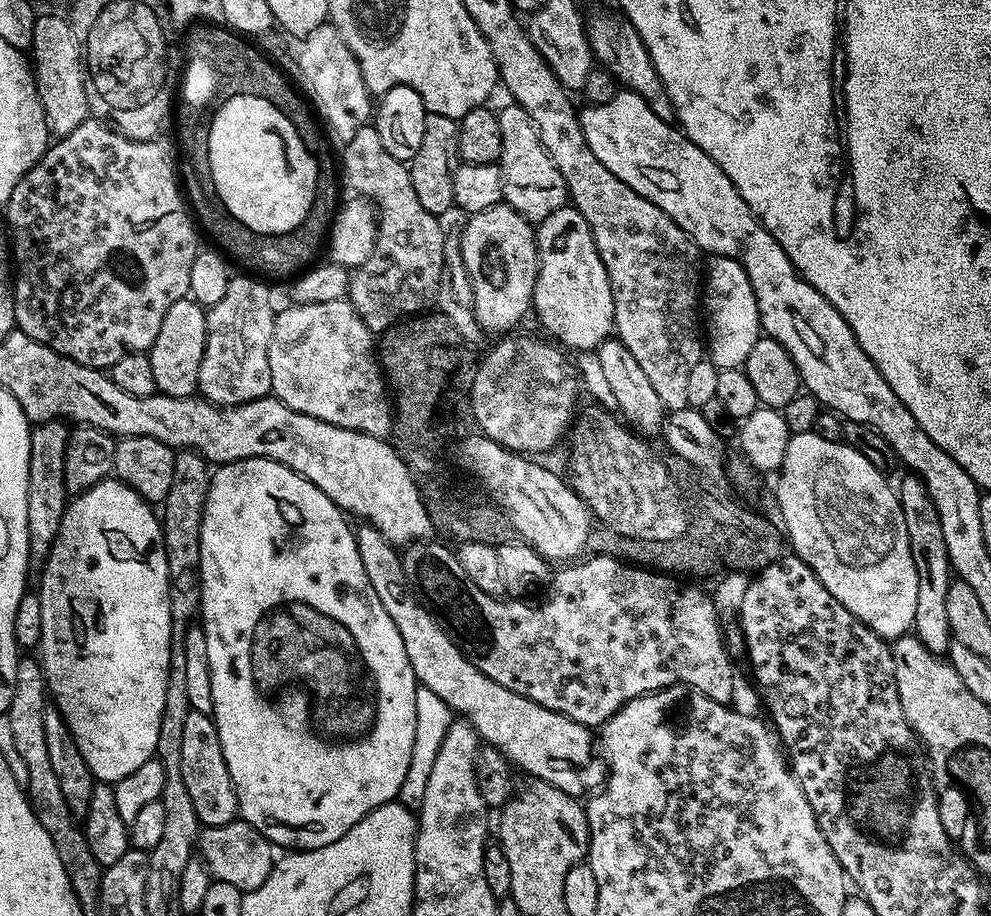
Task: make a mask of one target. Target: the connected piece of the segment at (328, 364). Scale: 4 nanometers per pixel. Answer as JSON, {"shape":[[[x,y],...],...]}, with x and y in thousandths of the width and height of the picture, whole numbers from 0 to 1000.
{"shape":[[[346,325],[325,331],[298,332],[280,342],[276,360],[273,361],[270,390],[273,429],[294,447],[365,474],[387,478],[395,473],[398,445],[386,402],[382,397],[379,371],[357,338],[354,329]]]}

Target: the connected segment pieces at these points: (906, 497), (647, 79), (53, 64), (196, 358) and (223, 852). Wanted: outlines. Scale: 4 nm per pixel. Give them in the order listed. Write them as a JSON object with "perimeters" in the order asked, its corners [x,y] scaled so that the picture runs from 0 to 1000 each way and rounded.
{"perimeters":[[[[912,517],[906,527],[906,540],[910,552],[910,566],[914,566],[914,583],[918,587],[918,605],[922,609],[922,622],[926,622],[926,657],[952,660],[957,639],[962,634],[960,614],[956,607],[955,595],[951,587],[947,557],[935,537],[930,521]]],[[[605,13],[602,17],[594,16],[591,25],[593,28],[593,45],[597,51],[600,69],[622,86],[623,93],[629,94],[633,99],[644,103],[664,129],[673,135],[682,135],[682,121],[676,111],[676,103],[672,103],[672,94],[668,94],[668,85],[664,85],[664,76],[660,76],[660,68],[640,28],[625,16],[617,17],[614,13]]],[[[39,14],[36,19],[30,53],[36,100],[42,111],[49,145],[63,150],[77,142],[90,130],[90,109],[87,107],[83,55],[76,34],[62,16]]],[[[193,325],[176,330],[172,338],[168,338],[168,347],[163,347],[163,356],[159,359],[159,369],[155,369],[148,386],[151,401],[155,403],[157,427],[162,432],[190,434],[199,431],[200,404],[204,404],[204,386],[208,382],[208,360],[210,343],[207,333],[199,332]]],[[[244,893],[232,896],[228,902],[203,903],[201,905],[200,934],[206,940],[215,962],[223,961],[238,967],[244,975],[255,974],[268,963],[276,942],[276,922],[256,902]]]]}

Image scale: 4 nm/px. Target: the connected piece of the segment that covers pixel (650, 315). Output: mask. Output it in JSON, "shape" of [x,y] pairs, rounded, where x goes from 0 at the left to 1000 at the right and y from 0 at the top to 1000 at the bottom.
{"shape":[[[580,112],[574,118],[529,119],[531,124],[535,124],[535,133],[539,133],[539,138],[543,142],[543,151],[547,155],[547,159],[551,159],[551,168],[555,168],[559,181],[563,181],[563,190],[567,190],[567,194],[571,194],[576,226],[579,225],[585,230],[585,236],[589,239],[588,248],[595,255],[599,255],[599,269],[603,269],[603,277],[607,282],[607,290],[612,290],[612,299],[616,303],[616,317],[620,321],[621,370],[629,373],[632,382],[636,382],[636,386],[640,386],[644,400],[648,400],[652,410],[692,410],[692,408],[696,408],[696,404],[712,389],[712,376],[708,370],[708,276],[706,272],[670,230],[664,225],[660,225],[660,221],[656,221],[652,216],[648,216],[648,212],[636,207],[636,203],[632,203],[632,199],[628,199],[623,192],[616,190],[616,186],[612,186],[612,181],[607,181],[607,177],[603,177],[603,172],[599,172],[599,164],[595,164],[595,159],[591,155],[591,146],[587,146],[583,118]]]}

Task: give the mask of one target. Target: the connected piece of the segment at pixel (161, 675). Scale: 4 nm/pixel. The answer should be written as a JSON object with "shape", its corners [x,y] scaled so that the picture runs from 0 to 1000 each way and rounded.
{"shape":[[[110,522],[99,526],[91,535],[80,538],[80,540],[70,549],[68,557],[65,559],[65,564],[63,566],[63,574],[59,579],[59,587],[53,592],[50,605],[42,617],[42,623],[44,623],[44,626],[40,629],[40,713],[38,713],[38,719],[41,729],[44,731],[44,746],[47,754],[50,757],[51,763],[54,765],[55,776],[58,773],[58,775],[65,781],[65,786],[69,789],[70,797],[73,798],[73,808],[77,811],[78,819],[81,820],[80,829],[87,836],[91,836],[94,848],[96,848],[98,853],[111,857],[116,856],[118,852],[127,849],[127,845],[135,845],[135,841],[139,841],[139,836],[143,836],[143,832],[147,832],[156,826],[157,816],[159,814],[160,793],[163,790],[164,772],[168,770],[170,733],[173,729],[174,663],[172,662],[172,653],[170,652],[170,619],[168,618],[168,600],[165,599],[163,568],[158,560],[156,563],[153,559],[156,559],[154,551],[143,545],[135,535],[131,535],[131,531],[127,531],[123,525]]]}

